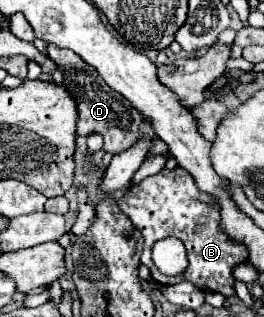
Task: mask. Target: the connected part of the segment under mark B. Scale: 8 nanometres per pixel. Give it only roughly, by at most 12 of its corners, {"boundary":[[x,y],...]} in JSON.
{"boundary":[[183,168],[127,188],[119,208],[145,238],[185,244],[179,276],[203,292],[235,296],[233,266],[247,246],[219,230],[219,204]]}

